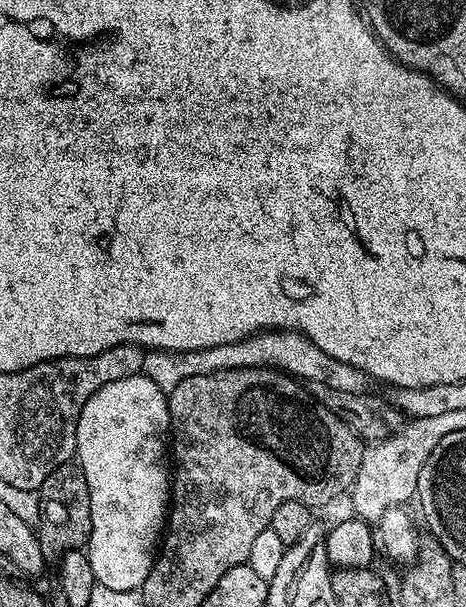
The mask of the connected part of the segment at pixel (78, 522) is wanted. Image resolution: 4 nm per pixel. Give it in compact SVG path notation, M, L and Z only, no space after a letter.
M70 461L56 467L47 481L43 481L39 494L43 520L39 538L46 560L59 561L68 551L82 550L88 544L91 533L91 493L80 465Z

